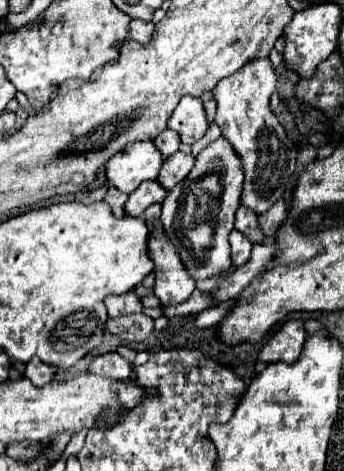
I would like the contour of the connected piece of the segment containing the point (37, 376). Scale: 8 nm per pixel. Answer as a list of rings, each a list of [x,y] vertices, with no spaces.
[[[31,358],[27,362],[27,368],[25,368],[25,376],[35,384],[35,386],[45,386],[53,380],[53,374],[55,374],[55,368],[43,364],[39,358]]]

